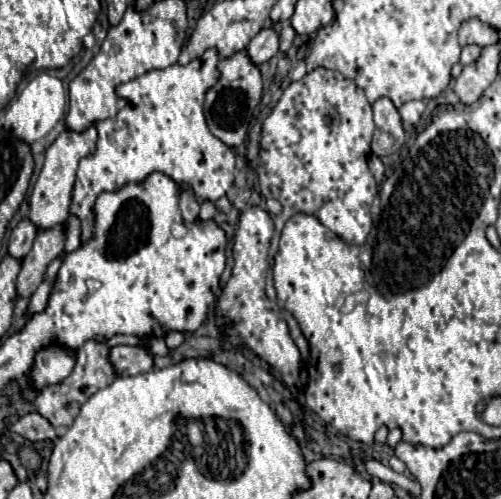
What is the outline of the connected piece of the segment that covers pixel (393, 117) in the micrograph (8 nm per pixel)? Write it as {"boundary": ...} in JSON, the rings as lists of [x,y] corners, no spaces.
{"boundary":[[[380,98],[372,108],[374,108],[374,124],[376,124],[372,138],[372,152],[376,156],[398,152],[404,144],[404,128],[396,106],[388,98]]]}

